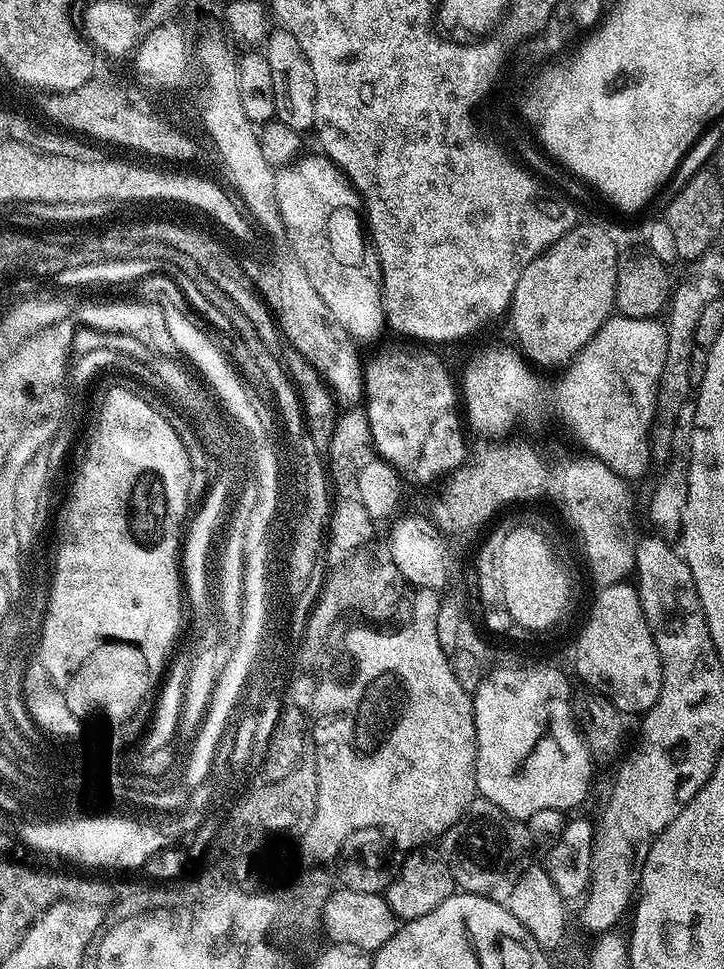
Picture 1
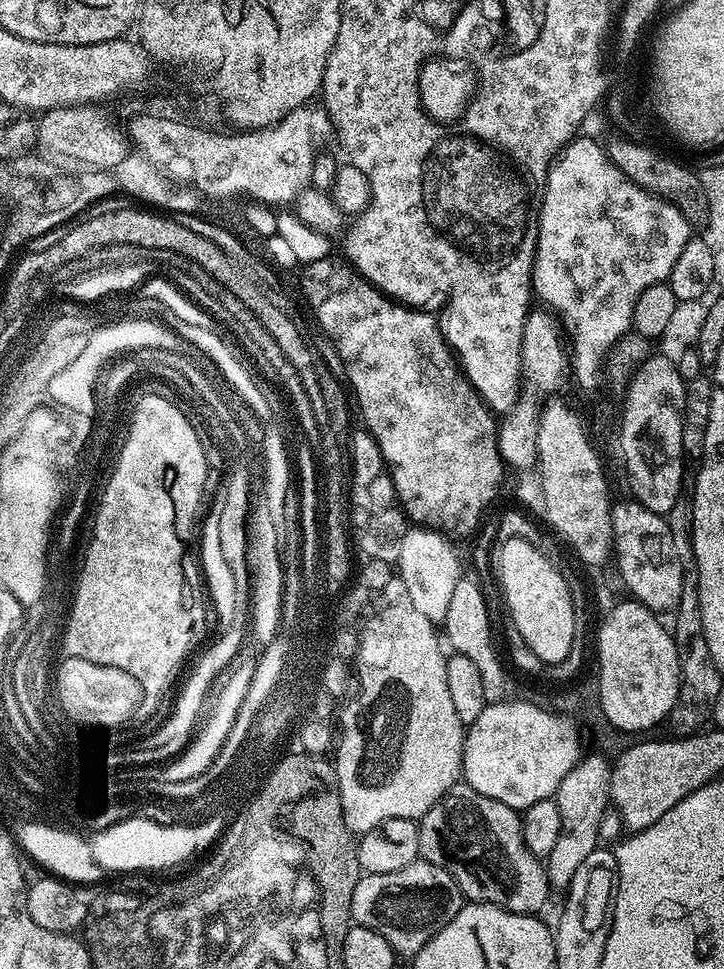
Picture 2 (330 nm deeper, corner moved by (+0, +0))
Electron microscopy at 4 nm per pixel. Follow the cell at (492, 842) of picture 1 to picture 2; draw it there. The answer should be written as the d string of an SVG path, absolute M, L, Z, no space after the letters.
M457 782L420 817L420 856L434 866L446 870L446 874L454 878L461 894L469 901L493 904L505 908L507 912L523 916L540 914L548 900L548 892L550 893L548 873L541 857L535 856L526 846L520 825L521 819L521 813L517 809L494 798L486 798L486 794L478 794L478 790L474 790L466 782Z

